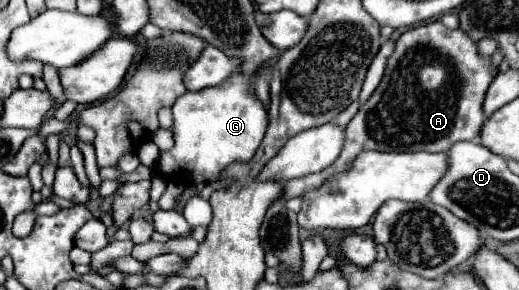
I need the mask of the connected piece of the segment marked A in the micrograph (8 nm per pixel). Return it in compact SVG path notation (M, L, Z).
M429 21L425 25L407 29L395 45L395 53L389 57L385 75L379 83L379 87L373 91L367 103L363 103L357 111L357 115L351 119L351 123L345 129L345 149L341 151L339 159L327 167L321 173L291 179L285 183L285 197L297 197L307 189L319 187L331 173L337 173L339 169L347 169L351 161L359 155L363 149L373 151L445 151L451 147L451 143L457 141L473 141L479 135L479 129L485 121L483 113L483 99L485 93L495 79L499 71L493 67L491 57L479 55L479 45L461 29L447 29L441 21Z

